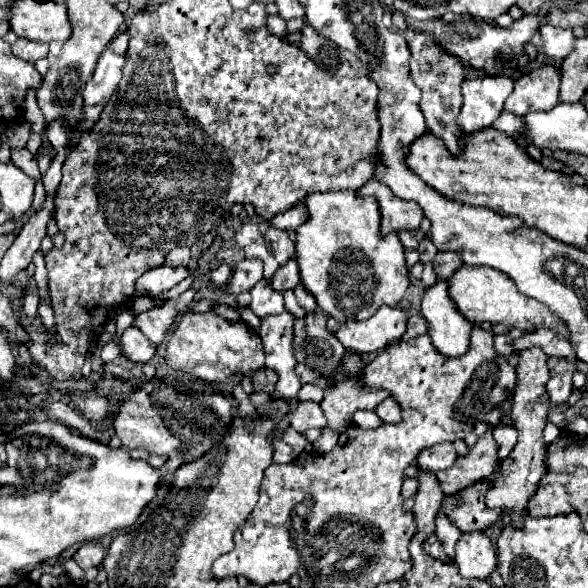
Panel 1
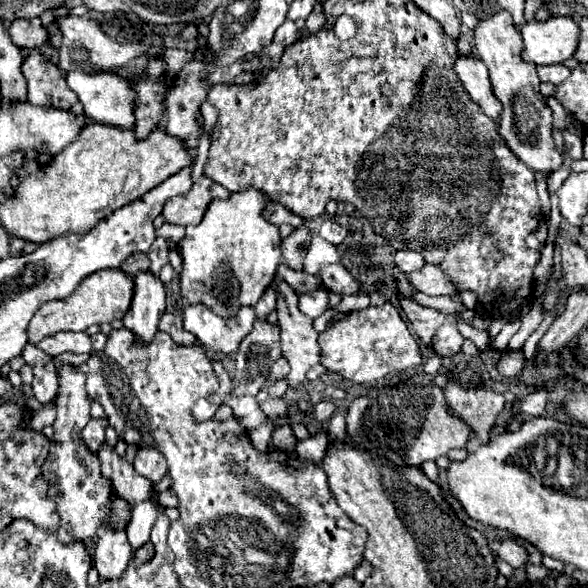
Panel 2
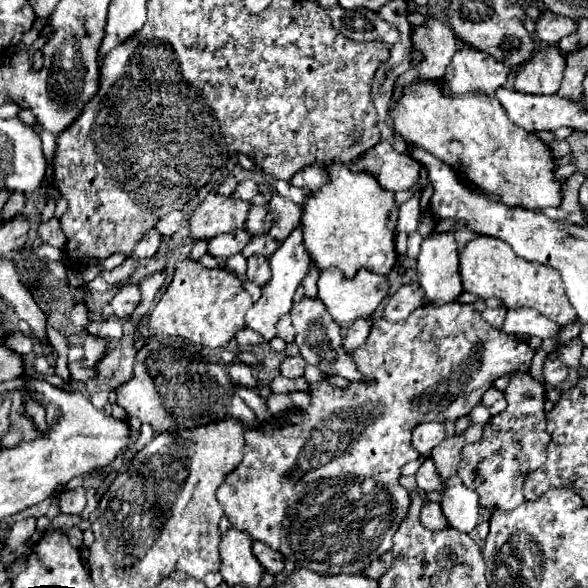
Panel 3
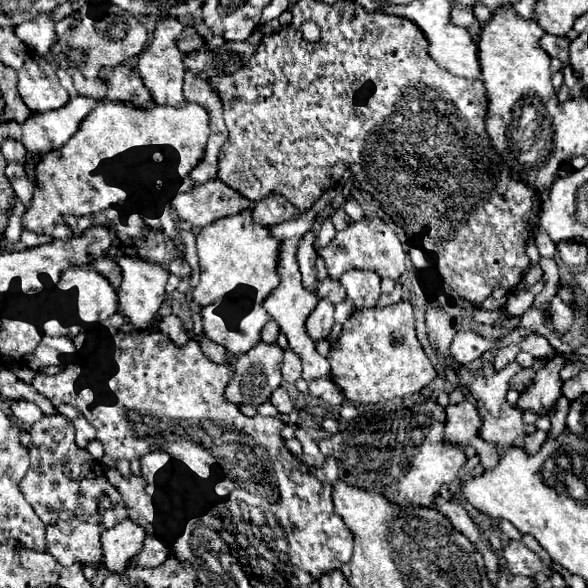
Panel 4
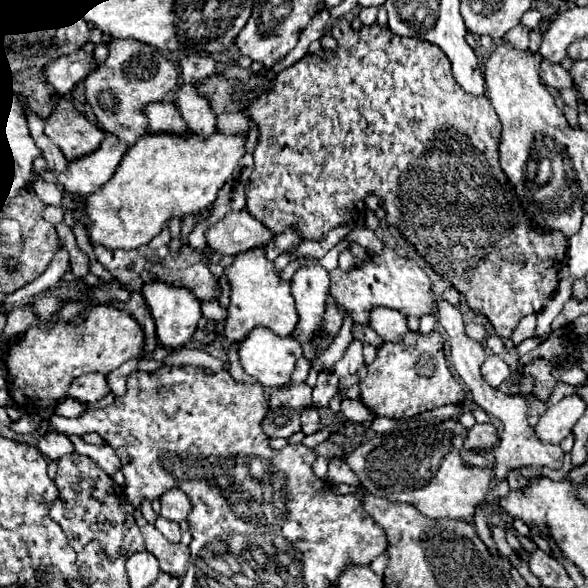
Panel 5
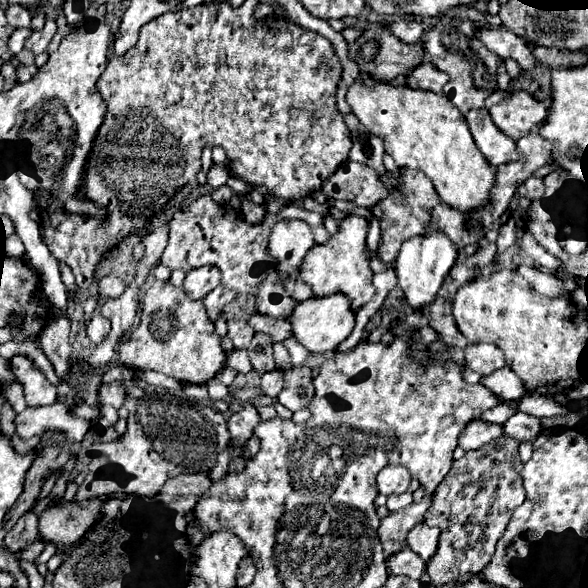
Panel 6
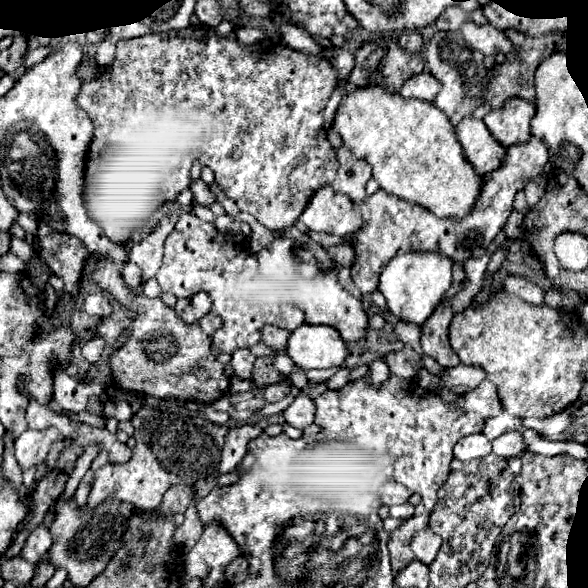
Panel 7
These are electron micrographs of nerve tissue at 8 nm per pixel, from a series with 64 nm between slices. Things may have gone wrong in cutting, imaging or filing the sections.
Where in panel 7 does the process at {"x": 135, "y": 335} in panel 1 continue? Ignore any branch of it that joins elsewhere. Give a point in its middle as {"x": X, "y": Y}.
{"x": 91, "y": 351}

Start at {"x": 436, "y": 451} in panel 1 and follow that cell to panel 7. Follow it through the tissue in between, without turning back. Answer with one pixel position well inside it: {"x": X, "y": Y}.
{"x": 390, "y": 494}

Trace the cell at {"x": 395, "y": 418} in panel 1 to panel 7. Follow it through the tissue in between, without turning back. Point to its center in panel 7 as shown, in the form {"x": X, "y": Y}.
{"x": 301, "y": 413}

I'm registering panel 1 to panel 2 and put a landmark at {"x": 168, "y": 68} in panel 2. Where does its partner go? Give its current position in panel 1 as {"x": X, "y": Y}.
{"x": 420, "y": 63}

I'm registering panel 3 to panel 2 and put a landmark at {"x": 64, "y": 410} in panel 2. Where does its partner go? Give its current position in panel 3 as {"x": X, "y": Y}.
{"x": 532, "y": 386}

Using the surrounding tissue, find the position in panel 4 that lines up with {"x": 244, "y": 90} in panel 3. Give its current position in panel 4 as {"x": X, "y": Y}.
{"x": 329, "y": 121}

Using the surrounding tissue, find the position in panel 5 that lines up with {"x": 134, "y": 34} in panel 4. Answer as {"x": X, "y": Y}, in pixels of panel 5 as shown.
{"x": 164, "y": 73}

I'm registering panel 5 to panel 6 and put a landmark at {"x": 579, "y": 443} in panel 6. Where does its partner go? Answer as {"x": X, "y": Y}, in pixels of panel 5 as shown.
{"x": 1, "y": 461}

